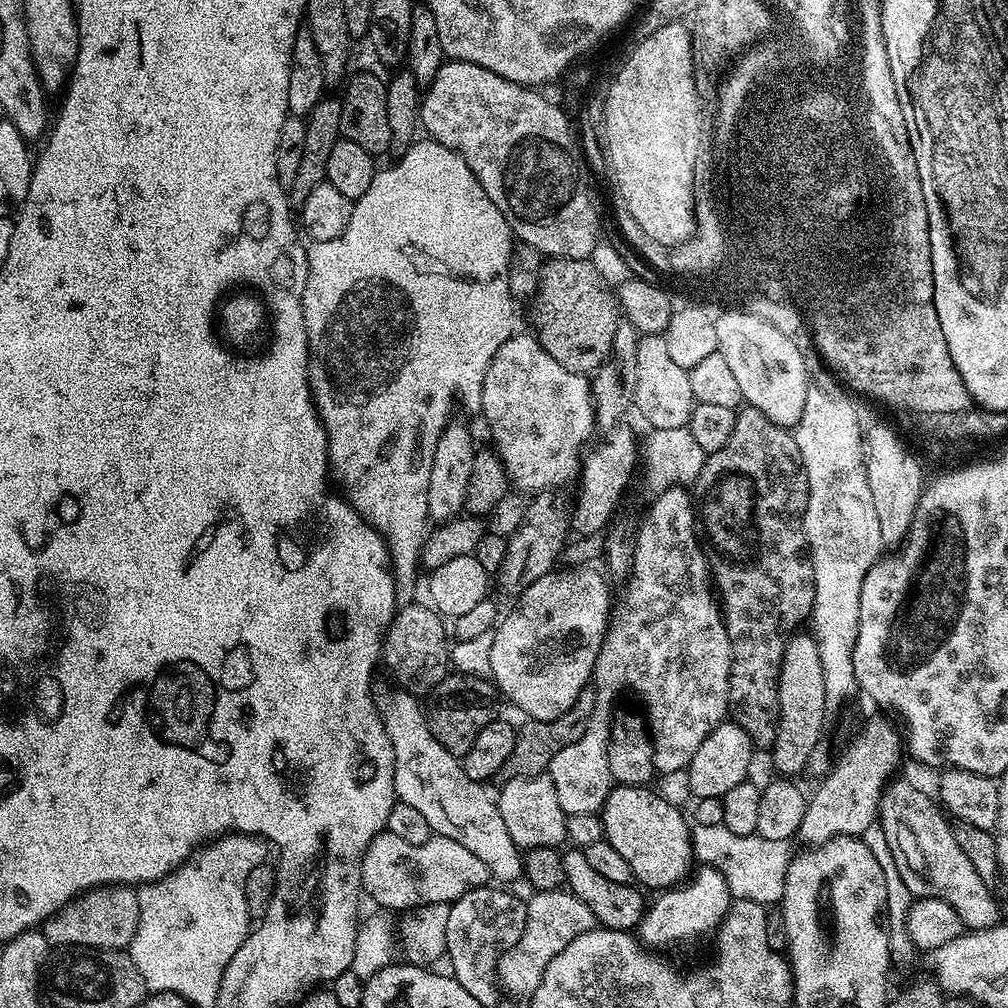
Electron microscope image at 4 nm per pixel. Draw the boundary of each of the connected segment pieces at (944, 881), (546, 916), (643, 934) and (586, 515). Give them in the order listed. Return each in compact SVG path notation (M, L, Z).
M893 779L880 799L878 824L888 824L886 832L892 832L892 828L896 828L895 856L900 856L900 860L908 856L908 828L912 828L912 836L916 836L916 848L924 852L924 864L928 864L928 876L932 876L932 880L924 884L924 892L928 892L928 888L932 888L932 892L940 892L940 900L944 900L955 910L965 929L995 928L1001 923L1002 916L992 898L993 891L982 882L973 863L958 846L958 838L953 825L948 825L950 820L945 809L933 797L932 800L910 781Z
M536 890L531 894L533 896L526 900L526 930L522 930L520 941L501 958L496 971L499 987L512 998L530 998L534 990L538 990L550 962L558 954L562 954L562 950L570 946L570 942L597 927L590 906L586 906L586 902L569 891Z
M707 866L697 867L687 882L661 891L657 896L660 897L653 904L651 901L647 905L644 917L638 925L639 943L648 950L676 948L679 944L700 940L703 936L711 937L734 903L734 897L729 892L722 874Z
M624 426L617 427L609 436L612 437L605 444L600 445L592 453L589 451L582 460L584 482L580 486L580 497L576 500L576 513L574 510L570 516L571 527L576 532L578 530L581 537L603 533L607 529L604 527L611 522L612 515L620 504L619 496L623 494L624 487L636 468L635 438L624 429Z

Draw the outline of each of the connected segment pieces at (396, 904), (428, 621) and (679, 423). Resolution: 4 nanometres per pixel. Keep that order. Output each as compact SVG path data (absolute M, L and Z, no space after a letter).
M385 830L371 840L366 854L362 856L361 882L363 891L366 893L367 899L369 896L374 903L381 904L384 908L416 910L421 906L448 906L462 893L469 892L471 888L487 885L489 880L488 867L480 858L474 858L474 854L470 854L470 850L466 850L466 846L454 842L454 838L435 834L422 846L410 846L410 842L402 842L402 838L398 838L398 834Z
M427 603L405 604L392 617L392 625L382 638L382 664L400 680L399 687L413 694L431 693L450 672L450 652L444 649L444 624L439 612Z
M644 334L639 337L640 345L636 348L636 388L634 386L634 408L641 412L651 423L651 427L671 430L675 427L683 428L692 416L692 409L697 403L694 390L690 390L689 369L678 366L678 362L670 359L670 350L666 350L663 335Z

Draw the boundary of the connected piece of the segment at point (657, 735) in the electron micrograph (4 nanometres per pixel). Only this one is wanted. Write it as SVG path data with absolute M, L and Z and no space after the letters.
M683 486L659 493L653 499L656 501L648 508L648 517L640 524L640 533L635 533L636 549L632 570L626 581L628 589L624 592L624 601L621 604L619 601L611 617L608 633L604 635L596 659L596 709L594 714L590 714L586 734L582 734L578 742L558 750L558 754L554 754L548 763L546 772L554 782L558 806L562 806L565 817L599 813L614 787L608 761L608 739L614 715L612 703L623 688L629 688L644 703L643 711L652 734L652 752L656 756L656 772L660 774L683 773L694 754L698 754L698 746L706 742L708 735L721 724L728 712L728 675L732 665L732 647L721 605L710 587L708 558L698 535L698 516L694 511L693 497L690 492L688 497L687 491L689 489Z

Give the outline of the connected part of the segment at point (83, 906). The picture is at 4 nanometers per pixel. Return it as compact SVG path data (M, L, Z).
M128 886L93 888L76 897L72 903L45 921L42 931L52 946L65 944L68 950L124 950L131 945L138 930L138 898Z

